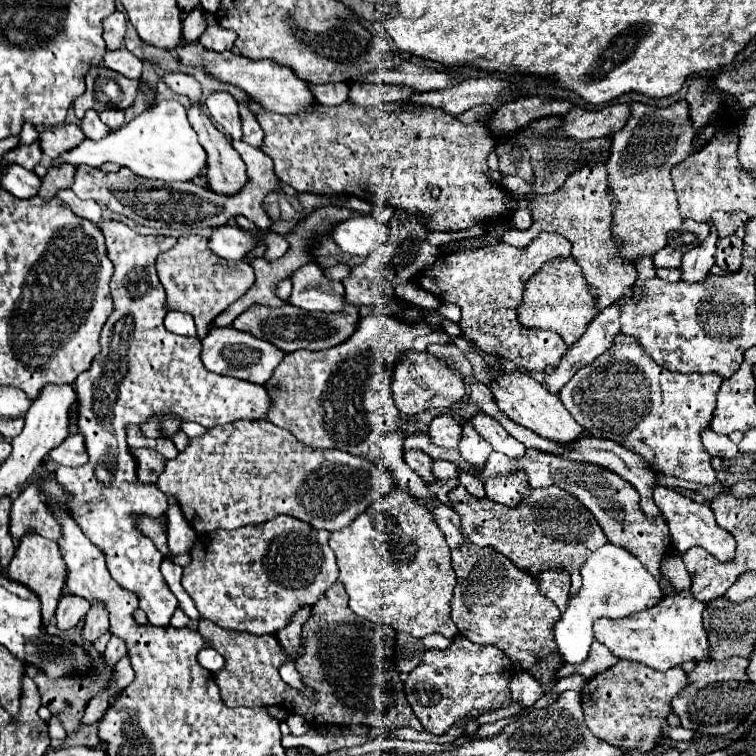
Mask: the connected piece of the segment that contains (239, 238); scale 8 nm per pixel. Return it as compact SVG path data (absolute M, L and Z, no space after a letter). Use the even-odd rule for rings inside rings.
M221 225L209 237L209 249L227 261L239 261L253 249L253 237L235 225Z

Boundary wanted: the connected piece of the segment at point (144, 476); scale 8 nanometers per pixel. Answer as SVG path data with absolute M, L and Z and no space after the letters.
M133 449L133 453L137 453L137 461L139 461L137 477L141 477L143 483L155 485L157 479L159 479L159 475L165 469L167 459L161 453L153 451L153 449Z

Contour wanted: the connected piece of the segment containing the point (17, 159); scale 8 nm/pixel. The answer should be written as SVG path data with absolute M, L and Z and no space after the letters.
M35 141L29 147L15 147L9 153L5 153L5 157L1 159L1 165L17 163L17 165L21 165L25 169L33 169L41 161L41 155L43 155L41 145L39 145L39 141Z

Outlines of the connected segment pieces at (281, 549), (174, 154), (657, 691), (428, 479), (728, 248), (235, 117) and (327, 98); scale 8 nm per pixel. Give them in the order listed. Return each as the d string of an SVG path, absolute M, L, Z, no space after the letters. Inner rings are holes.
M277 515L261 525L245 525L233 531L205 533L197 537L191 549L193 561L183 569L181 585L193 599L203 619L213 621L223 629L245 631L251 635L277 633L291 621L291 615L301 605L313 605L321 593L325 593L325 589L337 581L339 569L327 539L327 531L315 531L305 521L285 519L285 515Z
M161 101L151 107L147 107L141 115L137 115L133 121L125 123L123 127L111 131L107 137L93 141L85 139L77 149L71 149L65 153L65 157L59 157L53 163L71 163L71 165L93 165L99 167L105 161L125 165L133 173L141 177L161 179L161 181L193 181L201 175L205 169L207 153L197 141L197 133L193 131L187 109L179 101Z
M619 661L615 667L591 677L585 683L583 695L583 715L589 731L607 741L613 747L631 751L651 751L661 739L661 727L671 713L671 699L687 685L687 675L681 667L673 667L661 673L649 669L647 665L633 661Z
M409 449L405 451L405 463L427 483L427 485L433 485L435 481L439 481L433 473L433 459L423 453L423 451L417 451L417 449Z
M737 235L721 237L717 241L715 265L719 265L725 271L737 271L741 267L741 255L743 255L743 239L739 239Z
M213 91L205 103L209 107L211 117L221 125L221 129L233 139L241 139L241 119L237 99L227 91Z
M313 85L313 93L317 93L321 105L339 105L349 99L349 85Z

